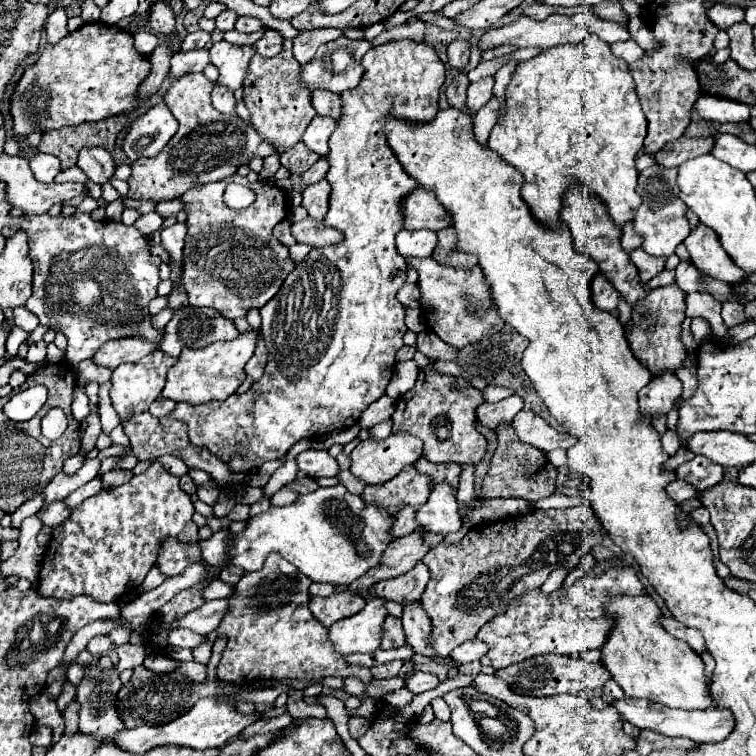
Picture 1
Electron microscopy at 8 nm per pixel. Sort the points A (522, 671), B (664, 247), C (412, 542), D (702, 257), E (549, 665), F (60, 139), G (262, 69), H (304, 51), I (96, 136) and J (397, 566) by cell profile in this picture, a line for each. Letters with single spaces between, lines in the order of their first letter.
A E
B
C J
D
F I
G
H

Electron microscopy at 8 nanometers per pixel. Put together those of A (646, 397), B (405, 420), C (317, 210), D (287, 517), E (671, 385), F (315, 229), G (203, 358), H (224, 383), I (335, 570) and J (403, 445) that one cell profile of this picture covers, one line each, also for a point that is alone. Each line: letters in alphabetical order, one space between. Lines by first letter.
A E
B
C
D I
F
G H
J

